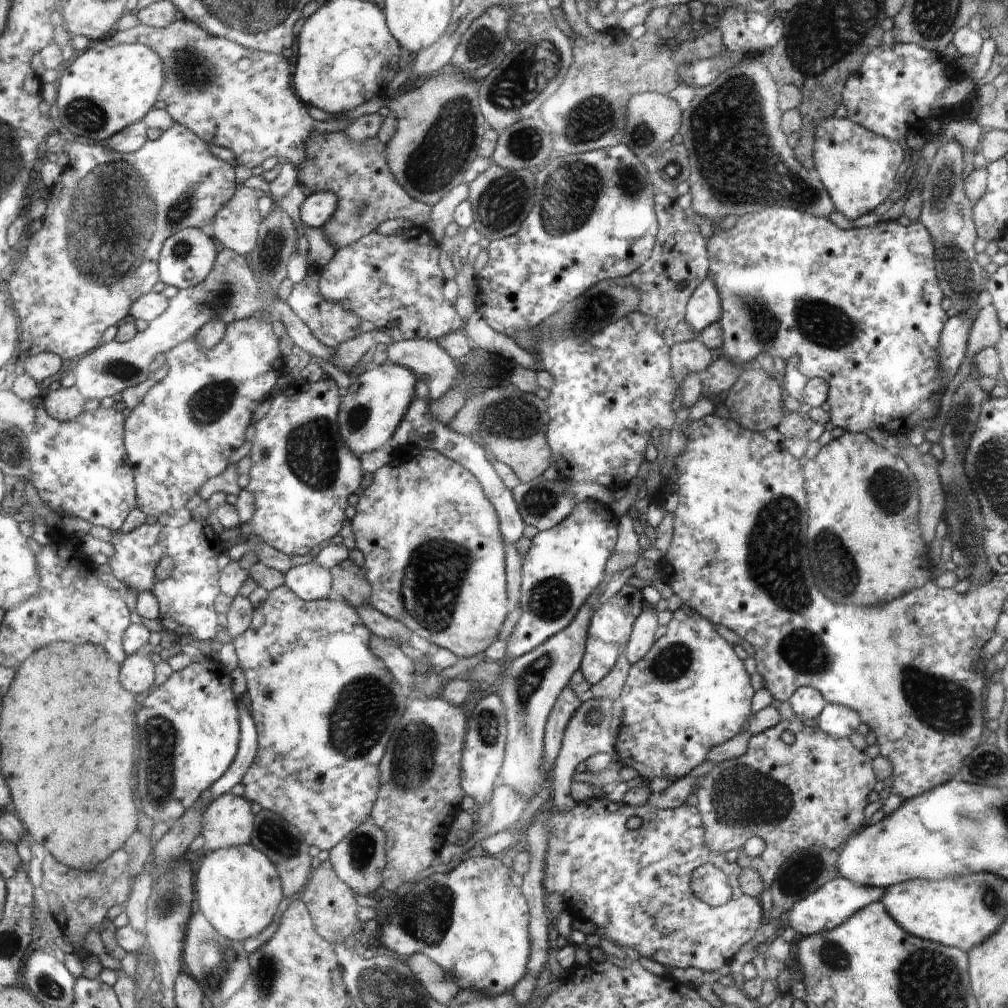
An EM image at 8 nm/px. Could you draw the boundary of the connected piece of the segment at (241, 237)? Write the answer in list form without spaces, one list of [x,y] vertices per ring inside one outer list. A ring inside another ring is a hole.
[[[242,186],[237,195],[218,212],[216,222],[202,230],[213,237],[221,248],[232,249],[246,257],[260,238],[264,219],[258,212],[258,196],[251,188]]]

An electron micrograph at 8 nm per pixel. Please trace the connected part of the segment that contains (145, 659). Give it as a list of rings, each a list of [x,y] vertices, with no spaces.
[[[146,651],[127,657],[122,670],[122,684],[134,694],[142,694],[156,686],[156,664]]]

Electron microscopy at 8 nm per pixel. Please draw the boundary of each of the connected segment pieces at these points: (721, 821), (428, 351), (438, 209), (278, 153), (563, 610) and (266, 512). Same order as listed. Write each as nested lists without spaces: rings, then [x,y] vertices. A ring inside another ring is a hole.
[[[795,716],[792,722],[781,720],[780,723],[769,728],[768,731],[751,735],[749,743],[747,744],[747,751],[738,758],[716,763],[710,772],[704,775],[702,784],[700,784],[695,793],[696,798],[698,798],[696,808],[701,809],[702,820],[705,824],[705,840],[707,847],[722,854],[725,854],[729,850],[737,850],[739,854],[737,863],[741,865],[742,870],[751,868],[760,874],[766,888],[766,893],[770,889],[772,881],[776,878],[776,873],[780,866],[782,866],[784,861],[791,854],[794,854],[794,852],[810,848],[814,845],[826,847],[828,850],[841,850],[853,836],[862,832],[862,828],[864,828],[864,808],[866,808],[866,804],[868,804],[866,798],[868,798],[868,794],[872,792],[872,788],[874,788],[874,784],[876,784],[874,772],[872,772],[872,759],[868,760],[862,752],[856,752],[856,750],[852,748],[852,744],[850,744],[850,739],[835,739],[833,736],[822,732],[822,729],[818,728],[818,726],[805,726],[803,721],[802,718]],[[783,732],[791,732],[795,736],[795,740],[792,744],[784,742],[782,739]],[[752,836],[762,838],[765,844],[764,851],[754,857],[746,855],[743,849],[744,844],[746,844]]]
[[[414,338],[396,341],[387,346],[387,358],[395,365],[409,368],[416,376],[422,377],[428,383],[431,401],[442,398],[450,387],[456,385],[458,363],[436,341]]]
[[[465,182],[460,183],[445,194],[434,206],[430,215],[430,226],[426,227],[428,231],[433,232],[434,240],[440,243],[443,237],[444,229],[448,224],[454,221],[454,213],[460,202],[466,200],[469,195],[469,187]]]
[[[190,19],[177,20],[166,28],[151,27],[141,22],[130,30],[115,31],[103,42],[144,43],[158,52],[163,58],[166,73],[165,87],[162,89],[160,99],[165,101],[165,108],[175,122],[185,124],[210,144],[229,148],[246,168],[260,166],[266,158],[276,156],[279,160],[288,158],[286,162],[292,164],[300,173],[307,161],[306,140],[311,133],[344,131],[352,122],[340,116],[337,119],[332,118],[322,122],[312,120],[304,104],[292,92],[290,64],[282,54],[266,54],[266,52],[242,48],[232,40],[206,32],[200,24],[190,22]]]
[[[580,501],[568,519],[540,531],[522,559],[520,604],[522,615],[508,637],[504,662],[533,651],[545,640],[564,630],[578,608],[603,581],[606,560],[618,536],[618,518],[598,501]]]
[[[332,377],[324,380],[317,380],[315,383],[304,380],[304,384],[292,384],[288,386],[278,398],[274,398],[274,402],[270,405],[270,409],[265,416],[262,416],[260,420],[255,421],[252,425],[252,447],[250,451],[250,458],[252,461],[252,467],[249,472],[250,482],[246,485],[246,490],[250,490],[255,501],[256,498],[256,510],[252,518],[248,521],[252,526],[252,533],[257,534],[262,538],[263,542],[273,546],[276,550],[287,554],[289,557],[293,555],[308,554],[314,546],[318,546],[320,542],[332,542],[332,538],[340,532],[344,520],[346,520],[346,508],[348,508],[348,496],[352,492],[356,493],[360,482],[362,482],[362,466],[360,466],[360,460],[356,458],[356,454],[345,444],[345,441],[341,439],[338,434],[338,406],[340,406],[340,390],[336,386],[336,382]]]

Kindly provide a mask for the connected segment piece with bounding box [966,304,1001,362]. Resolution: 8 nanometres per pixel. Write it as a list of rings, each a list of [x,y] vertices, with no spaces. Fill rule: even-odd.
[[[992,304],[980,308],[969,332],[968,351],[970,356],[966,356],[966,358],[974,362],[978,351],[984,350],[986,347],[994,347],[1000,337],[1001,324],[996,309]]]

